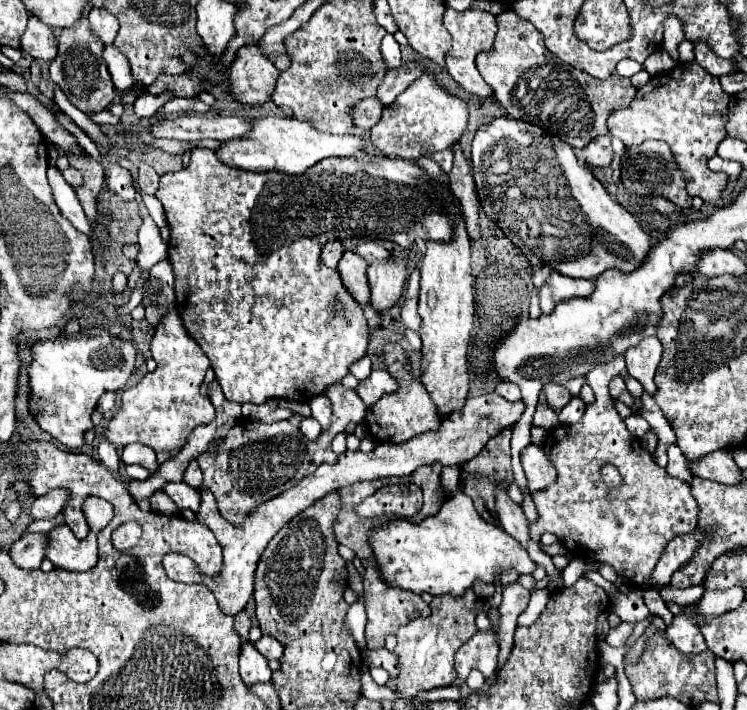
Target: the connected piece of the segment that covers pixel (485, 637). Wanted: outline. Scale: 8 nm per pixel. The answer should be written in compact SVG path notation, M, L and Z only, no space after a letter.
M477 632L469 642L465 642L457 654L455 654L455 668L459 674L459 680L465 680L467 674L477 668L483 672L485 678L495 676L495 664L499 654L499 642L497 632Z

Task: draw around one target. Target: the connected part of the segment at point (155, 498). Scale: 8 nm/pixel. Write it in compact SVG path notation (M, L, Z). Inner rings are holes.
M163 490L153 492L153 496L149 496L149 504L151 504L153 512L163 514L163 516L177 516L179 514L179 508Z

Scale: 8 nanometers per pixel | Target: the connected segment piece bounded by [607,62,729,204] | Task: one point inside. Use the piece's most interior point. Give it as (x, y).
(687, 108)

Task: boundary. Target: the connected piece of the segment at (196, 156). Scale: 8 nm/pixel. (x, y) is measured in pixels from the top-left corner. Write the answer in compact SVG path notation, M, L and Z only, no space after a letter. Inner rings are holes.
M197 148L191 152L191 164L185 170L179 172L167 172L161 176L159 188L155 196L163 204L167 224L171 228L171 240L169 240L169 260L173 264L173 274L175 274L175 308L189 332L189 336L201 344L201 350L207 354L211 368L225 392L225 396L231 402L243 404L265 404L271 398L283 398L283 400L295 400L295 402L309 402L313 396L321 394L325 386L339 382L343 376L349 374L349 364L357 362L359 358L365 356L367 342L369 342L369 330L367 330L367 320L363 316L361 306L345 292L345 286L341 278L337 276L337 270L325 268L319 260L321 248L325 242L335 240L337 236L353 238L353 236L367 236L367 238L387 238L401 248L411 248L411 244L421 238L421 240L435 240L435 242L449 242L453 240L453 222L445 214L441 196L433 188L433 184L427 184L423 180L425 172L417 164L403 160L403 158L389 158L389 156L351 156L351 158L325 158L311 166L305 174L301 176L289 176L283 172L247 172L241 168L231 168L225 164L219 164L217 156L213 150L207 148Z

